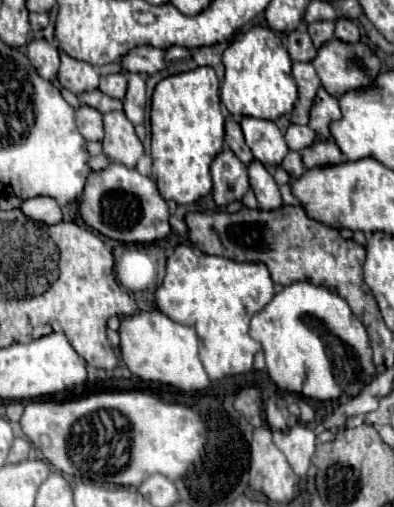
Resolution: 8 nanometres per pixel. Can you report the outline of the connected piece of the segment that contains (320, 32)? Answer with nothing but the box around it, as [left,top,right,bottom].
[308,20,334,48]

